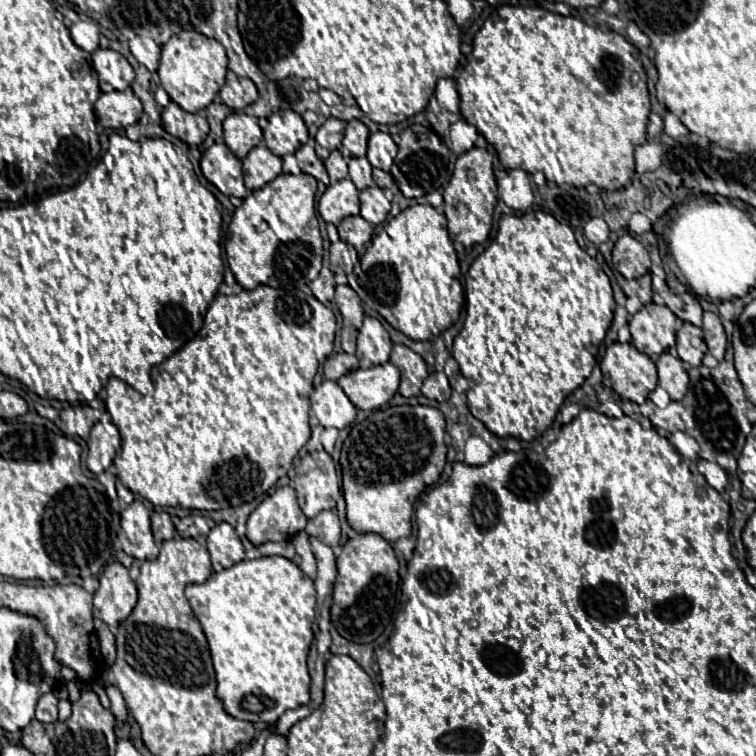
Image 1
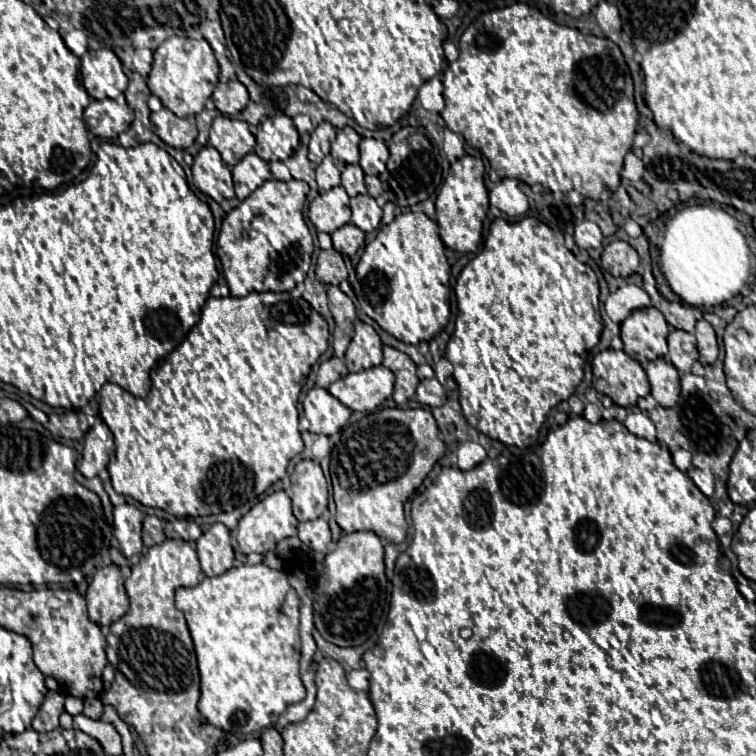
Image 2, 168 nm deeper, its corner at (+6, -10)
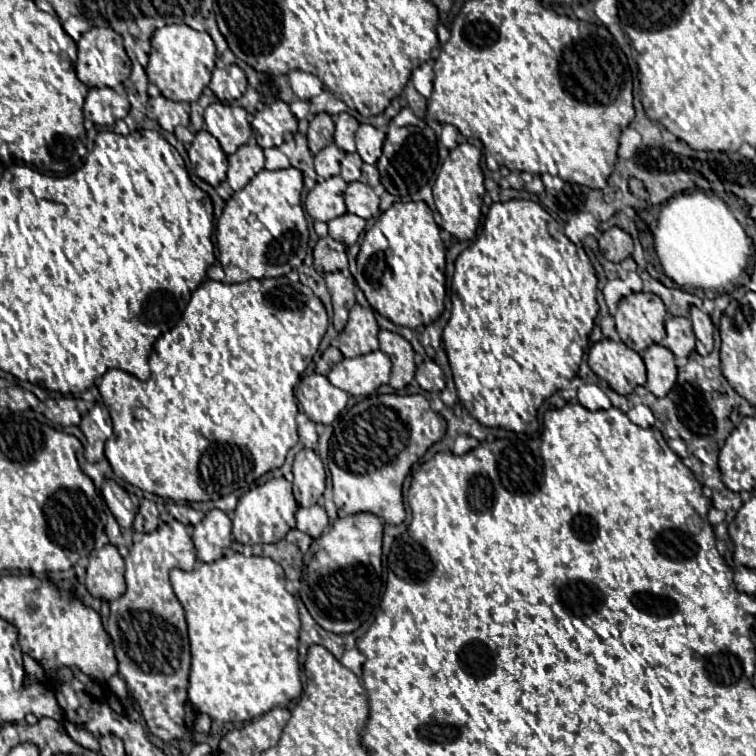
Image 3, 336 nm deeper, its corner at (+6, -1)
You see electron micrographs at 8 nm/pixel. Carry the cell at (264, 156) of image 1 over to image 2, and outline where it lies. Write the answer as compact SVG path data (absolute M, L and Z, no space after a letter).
M255 152L247 154L235 168L233 168L233 182L235 182L235 194L239 200L245 200L249 194L253 194L263 182L271 180L273 174L269 170L269 162L261 160Z

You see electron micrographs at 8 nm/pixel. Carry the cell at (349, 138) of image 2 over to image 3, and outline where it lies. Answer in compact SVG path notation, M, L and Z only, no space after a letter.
M339 113L335 117L335 145L341 151L353 153L355 151L355 131L357 131L359 123L355 117L351 117L349 113Z

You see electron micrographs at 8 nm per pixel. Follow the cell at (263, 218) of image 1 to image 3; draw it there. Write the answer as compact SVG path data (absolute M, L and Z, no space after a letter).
M263 169L225 203L223 215L217 221L217 249L227 283L281 277L293 269L293 257L305 259L309 231L301 207L301 189L303 175L299 169Z

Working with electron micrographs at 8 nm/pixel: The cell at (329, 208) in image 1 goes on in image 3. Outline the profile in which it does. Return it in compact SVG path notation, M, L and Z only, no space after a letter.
M335 175L331 179L319 181L305 199L305 209L315 221L331 221L345 213L345 201L343 193L347 189L347 183Z

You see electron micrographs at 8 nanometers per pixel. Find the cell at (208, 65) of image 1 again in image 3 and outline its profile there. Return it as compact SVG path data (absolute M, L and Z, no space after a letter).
M185 23L165 25L151 35L147 77L171 101L197 101L211 81L215 67L215 45L207 33L199 33Z

